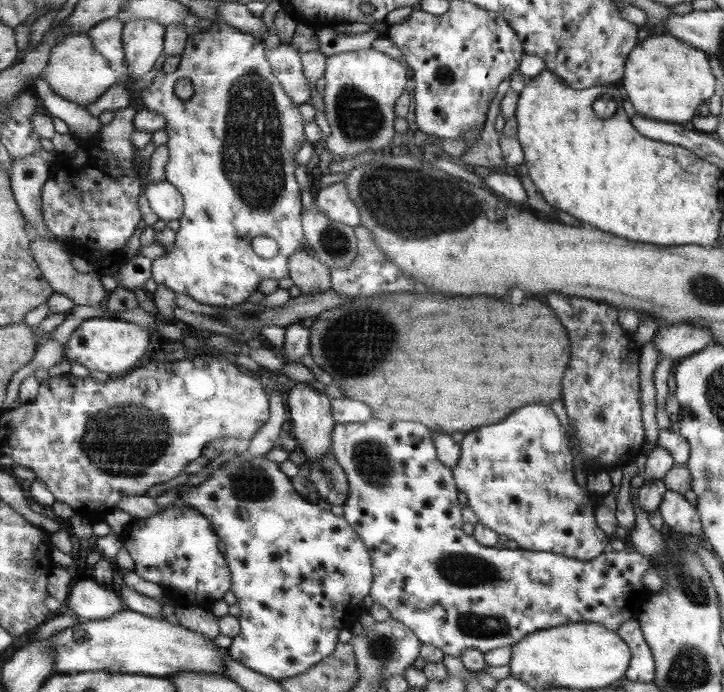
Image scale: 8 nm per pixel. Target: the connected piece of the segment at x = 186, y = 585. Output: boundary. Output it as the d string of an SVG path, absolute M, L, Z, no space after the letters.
M168 506L157 516L136 519L122 536L134 560L133 572L160 585L175 605L211 609L230 590L231 570L218 550L219 536L200 511Z

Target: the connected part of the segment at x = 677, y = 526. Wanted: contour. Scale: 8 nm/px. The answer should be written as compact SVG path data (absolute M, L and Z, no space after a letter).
M666 491L658 508L664 523L674 531L688 535L702 535L701 517L697 508L676 491Z

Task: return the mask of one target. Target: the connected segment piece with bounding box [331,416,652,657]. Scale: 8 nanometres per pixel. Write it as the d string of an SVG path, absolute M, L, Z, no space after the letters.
M372 417L366 422L356 423L336 423L334 432L334 444L331 446L336 462L344 469L348 481L348 492L344 507L344 516L351 524L351 527L358 532L358 536L370 549L371 563L374 565L374 582L370 598L374 603L378 603L388 611L390 618L396 619L412 630L422 644L434 646L444 651L445 655L461 657L466 649L476 649L486 653L506 645L514 646L523 641L528 634L542 630L552 629L568 623L596 622L604 625L609 630L617 631L619 626L626 621L636 618L636 610L640 610L642 602L649 600L650 592L642 588L640 578L646 570L650 570L648 557L641 556L638 552L626 550L612 551L599 554L599 557L590 561L580 561L579 559L567 558L566 555L553 552L531 551L522 549L494 548L480 544L473 536L468 536L462 532L462 508L458 502L458 490L452 478L452 468L444 465L439 458L436 458L436 449L432 442L432 432L418 422L388 422Z

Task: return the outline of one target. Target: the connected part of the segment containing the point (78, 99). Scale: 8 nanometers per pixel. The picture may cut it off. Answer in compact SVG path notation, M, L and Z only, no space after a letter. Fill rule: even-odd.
M80 33L65 34L64 39L57 43L42 78L65 100L84 107L99 101L119 81L119 73L99 51L95 50L95 44L92 43L90 36Z

